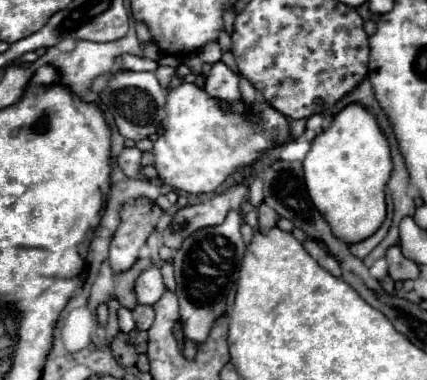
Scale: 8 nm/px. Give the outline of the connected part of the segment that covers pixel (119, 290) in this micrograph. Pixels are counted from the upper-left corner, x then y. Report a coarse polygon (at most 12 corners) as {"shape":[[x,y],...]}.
{"shape":[[137,260],[129,270],[115,274],[115,298],[135,308],[135,280],[151,266]]}

